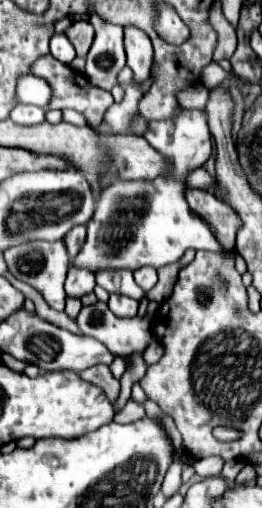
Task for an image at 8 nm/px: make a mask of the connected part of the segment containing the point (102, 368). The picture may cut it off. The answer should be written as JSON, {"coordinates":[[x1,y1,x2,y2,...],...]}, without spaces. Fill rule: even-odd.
{"coordinates":[[97,363,95,367,91,367,91,369,87,369,87,371,81,371,79,375,81,375,81,379,85,379,85,381,89,381,89,383,99,385,99,387,107,393,107,397,109,397,111,403,117,401,121,387,119,387,119,381,113,379,113,375,111,375,111,371,109,371,107,365]]}

